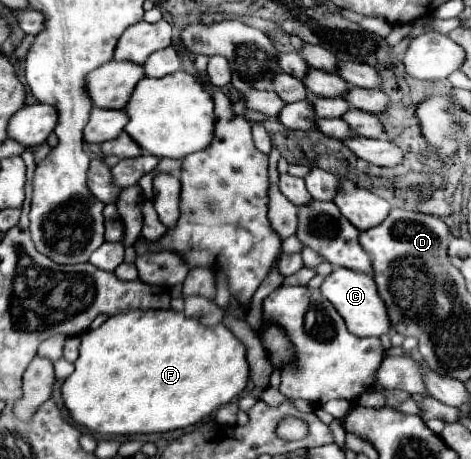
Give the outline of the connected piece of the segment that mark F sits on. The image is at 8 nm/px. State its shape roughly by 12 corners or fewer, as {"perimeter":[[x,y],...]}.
{"perimeter":[[175,310],[81,336],[61,384],[101,436],[199,424],[249,378],[245,346]]}

